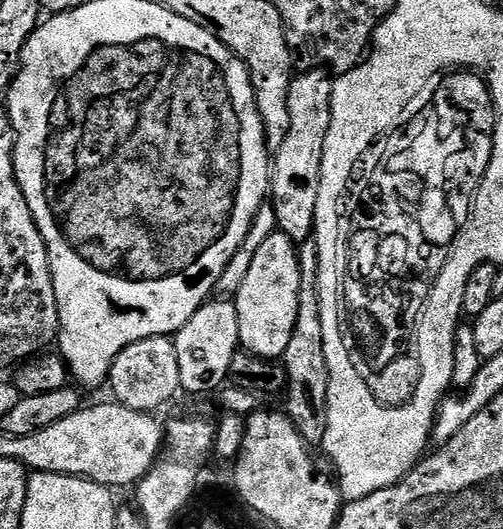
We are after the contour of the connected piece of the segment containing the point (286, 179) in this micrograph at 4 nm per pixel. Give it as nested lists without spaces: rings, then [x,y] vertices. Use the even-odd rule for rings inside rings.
[[[307,68],[304,74],[296,73],[289,88],[289,136],[285,136],[285,144],[274,151],[271,168],[270,201],[275,207],[278,233],[289,236],[296,244],[302,244],[315,233],[315,213],[317,212],[317,192],[321,192],[321,156],[325,152],[325,136],[329,132],[331,105],[333,104],[332,75],[323,68]]]

